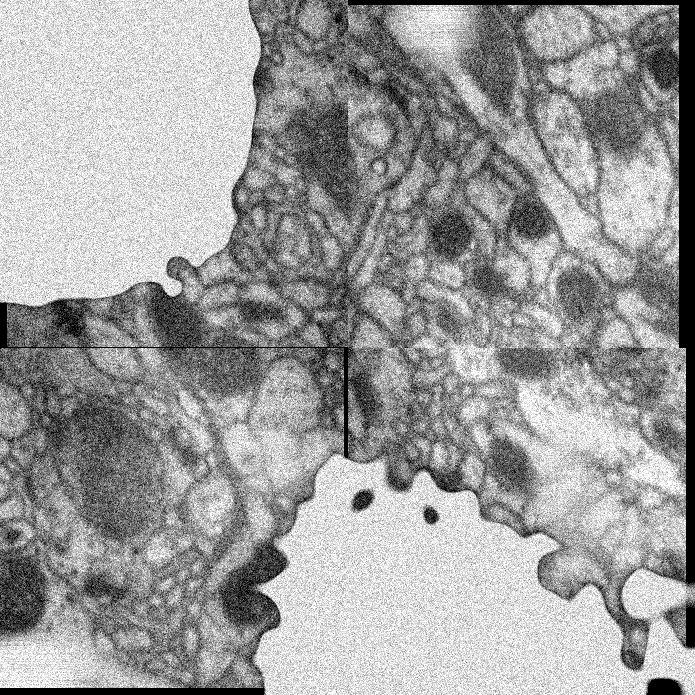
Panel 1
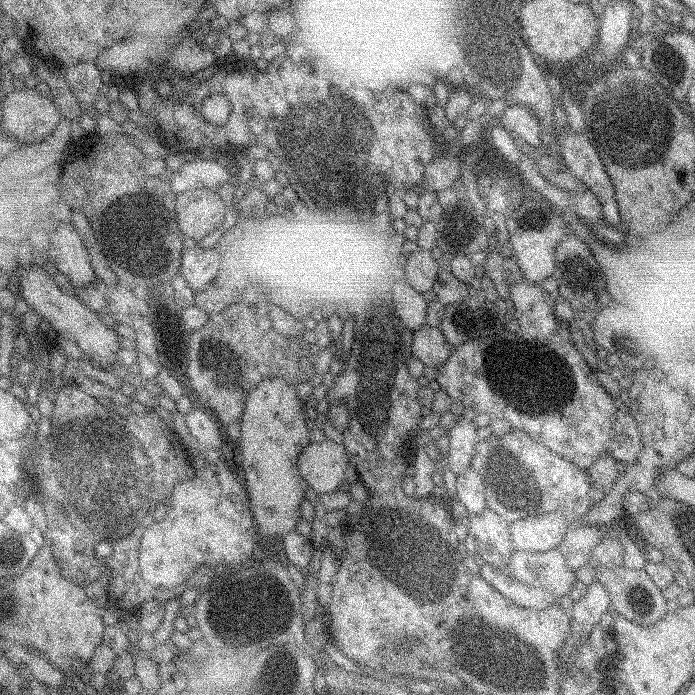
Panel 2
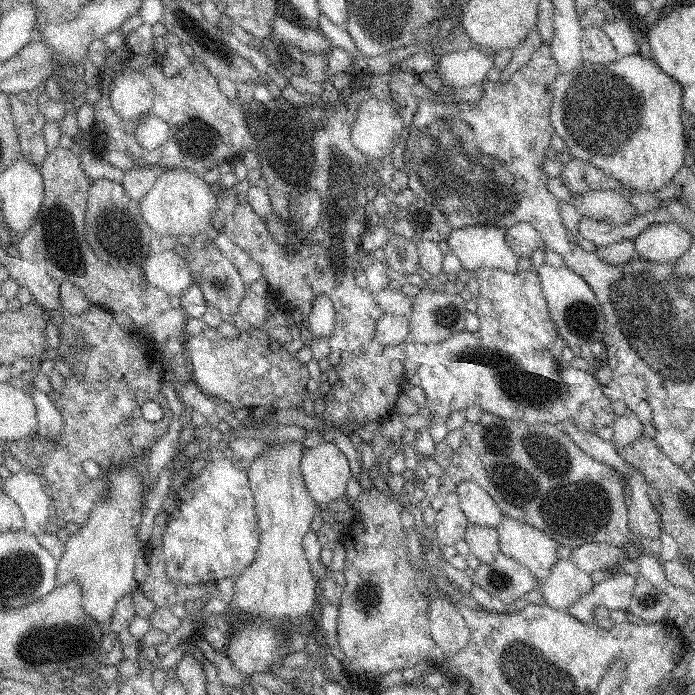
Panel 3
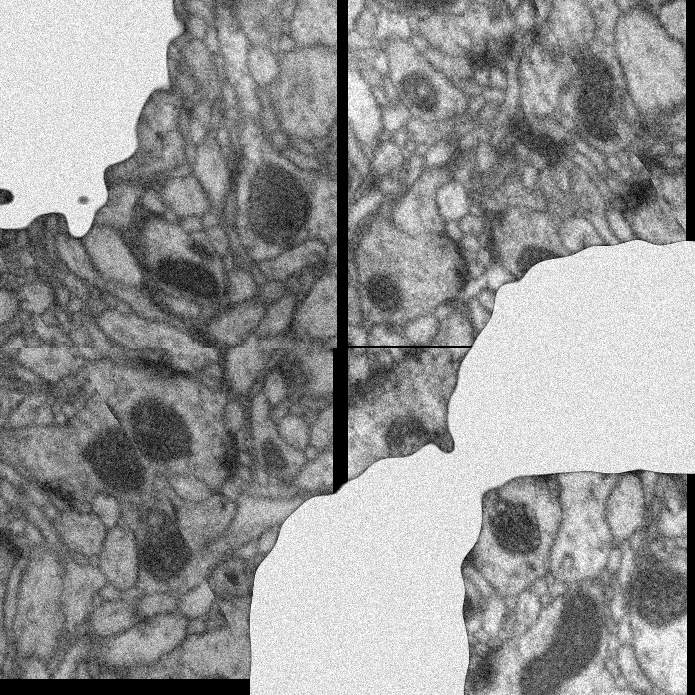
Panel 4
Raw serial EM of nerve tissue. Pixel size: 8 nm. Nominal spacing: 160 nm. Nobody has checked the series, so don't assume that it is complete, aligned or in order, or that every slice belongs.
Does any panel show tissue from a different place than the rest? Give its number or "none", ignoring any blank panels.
none

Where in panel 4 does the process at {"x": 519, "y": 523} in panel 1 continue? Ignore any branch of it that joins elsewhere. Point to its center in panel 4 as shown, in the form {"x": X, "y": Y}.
{"x": 84, "y": 532}

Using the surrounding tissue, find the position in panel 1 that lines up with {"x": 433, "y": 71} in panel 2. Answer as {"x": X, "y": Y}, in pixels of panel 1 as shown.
{"x": 417, "y": 76}

